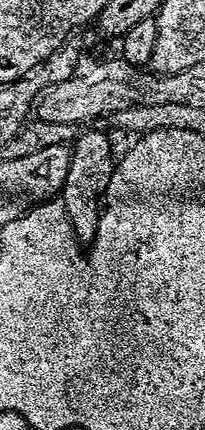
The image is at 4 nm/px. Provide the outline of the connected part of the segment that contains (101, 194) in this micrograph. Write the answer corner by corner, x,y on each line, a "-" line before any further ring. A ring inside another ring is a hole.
98,127
87,128
74,140
70,149
68,175
64,179
64,187
60,194
62,209
70,220
71,231
69,232
75,242
93,242
98,230
98,215
104,204
106,188
112,179
116,164
116,152
114,153
113,147
110,146
111,134
106,131
101,133
100,130
94,128

